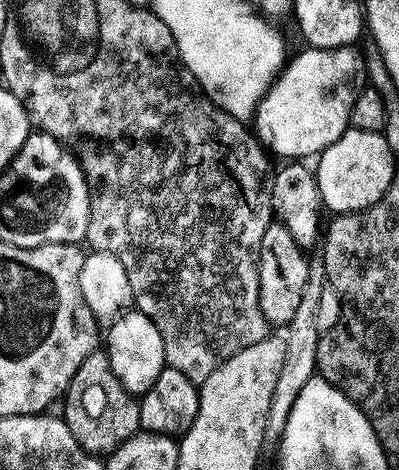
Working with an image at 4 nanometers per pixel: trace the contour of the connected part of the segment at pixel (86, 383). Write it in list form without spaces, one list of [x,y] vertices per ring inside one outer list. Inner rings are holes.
[[[106,353],[91,354],[85,360],[85,364],[77,368],[67,388],[63,404],[63,421],[66,422],[69,432],[73,432],[79,447],[89,454],[111,454],[121,444],[125,444],[125,440],[140,433],[139,402],[136,395],[131,394],[119,383],[111,370],[111,361],[107,359]]]

